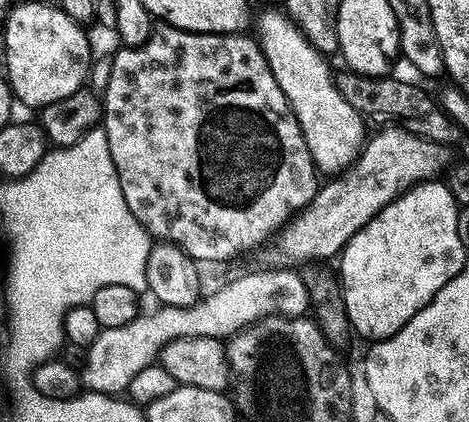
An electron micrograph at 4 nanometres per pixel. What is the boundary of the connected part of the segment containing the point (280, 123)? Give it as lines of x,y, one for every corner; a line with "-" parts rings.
159,25
152,30
149,41
136,47
120,46
118,50
111,59
107,84
101,94
101,126
109,141
109,157
113,157
113,169
117,169
117,181
121,181
121,193
125,193
125,205
129,205
129,213
137,217
148,235
159,241
170,240
196,261
204,259
207,263
223,263
254,243
263,243
267,238
268,242
291,216
303,210
315,196
317,168
311,160
309,145
305,145
301,125
297,125
297,117
291,112
285,93
277,85
262,49
250,34
200,35

